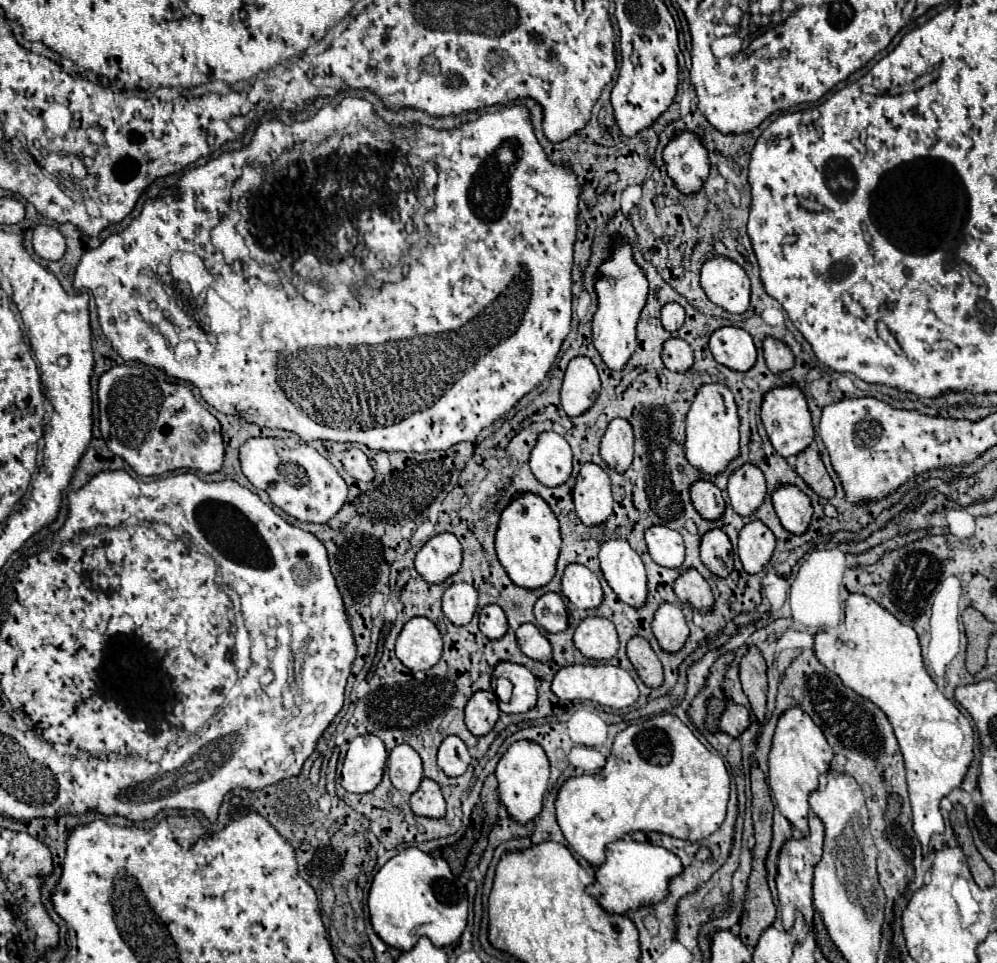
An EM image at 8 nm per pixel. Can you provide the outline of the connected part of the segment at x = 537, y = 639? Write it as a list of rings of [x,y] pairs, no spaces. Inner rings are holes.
[[[522,624],[516,630],[516,638],[518,638],[520,650],[528,658],[532,658],[536,662],[550,662],[552,660],[552,646],[550,646],[548,638],[534,624]]]

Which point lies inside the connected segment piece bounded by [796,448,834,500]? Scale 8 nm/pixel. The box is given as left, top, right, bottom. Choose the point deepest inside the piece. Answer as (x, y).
(809, 466)

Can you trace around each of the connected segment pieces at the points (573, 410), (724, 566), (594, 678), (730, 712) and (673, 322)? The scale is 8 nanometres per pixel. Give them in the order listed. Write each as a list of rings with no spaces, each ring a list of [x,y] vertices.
[[[584,356],[570,360],[560,392],[564,412],[568,416],[580,416],[594,406],[598,396],[600,396],[600,378],[592,360]]]
[[[718,528],[706,532],[700,546],[700,558],[712,574],[726,578],[734,568],[734,554],[728,536]]]
[[[566,666],[560,668],[552,682],[552,692],[560,700],[590,700],[608,708],[628,708],[638,700],[638,686],[620,666]]]
[[[728,704],[726,712],[720,718],[720,730],[730,736],[740,736],[750,726],[750,712],[740,704]]]
[[[666,304],[662,308],[662,326],[668,332],[676,332],[684,324],[684,308],[680,304]]]

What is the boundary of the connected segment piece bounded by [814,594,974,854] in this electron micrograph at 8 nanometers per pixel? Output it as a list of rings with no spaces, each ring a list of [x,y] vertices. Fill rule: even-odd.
[[[850,594],[846,600],[846,620],[844,628],[830,630],[830,632],[818,632],[814,640],[814,654],[818,660],[834,672],[844,686],[860,694],[862,698],[868,698],[874,702],[890,720],[894,734],[898,738],[904,764],[906,764],[906,780],[908,780],[908,792],[910,792],[910,804],[914,812],[914,832],[922,844],[922,852],[928,852],[928,844],[932,834],[944,832],[944,818],[940,814],[940,800],[948,796],[954,788],[958,788],[966,772],[974,760],[974,732],[966,716],[950,702],[934,684],[930,674],[924,668],[922,654],[920,654],[920,642],[914,632],[914,628],[902,624],[898,618],[894,618],[888,610],[878,606],[872,598],[862,594]]]

